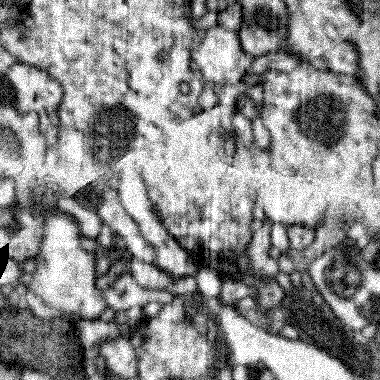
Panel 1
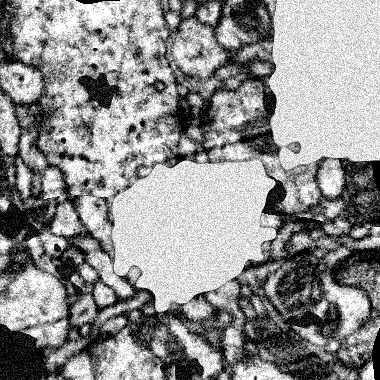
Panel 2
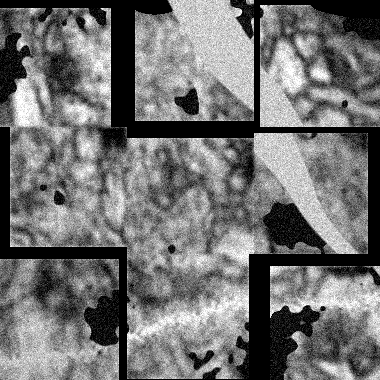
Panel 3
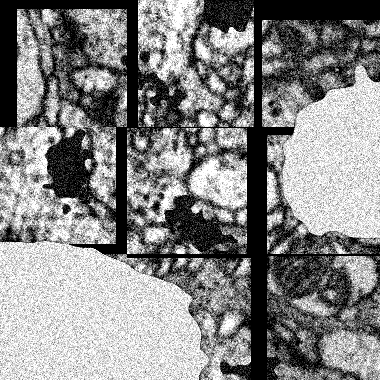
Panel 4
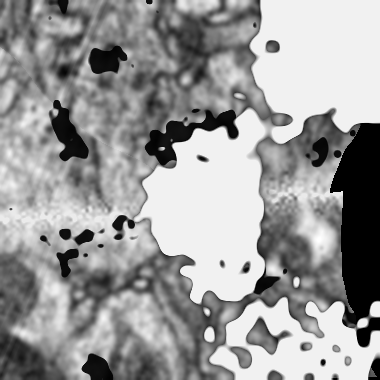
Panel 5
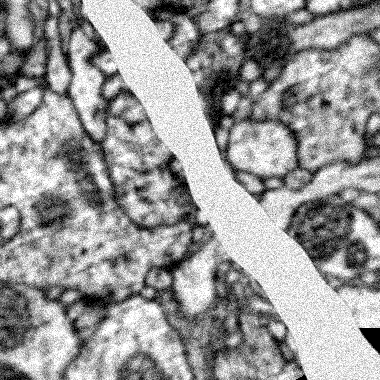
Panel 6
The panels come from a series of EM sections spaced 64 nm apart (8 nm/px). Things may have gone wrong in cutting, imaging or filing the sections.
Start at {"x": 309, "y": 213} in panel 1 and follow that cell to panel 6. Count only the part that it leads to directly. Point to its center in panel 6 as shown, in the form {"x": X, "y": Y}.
{"x": 263, "y": 151}

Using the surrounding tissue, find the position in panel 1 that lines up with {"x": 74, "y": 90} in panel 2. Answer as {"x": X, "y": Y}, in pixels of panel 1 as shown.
{"x": 98, "y": 95}

